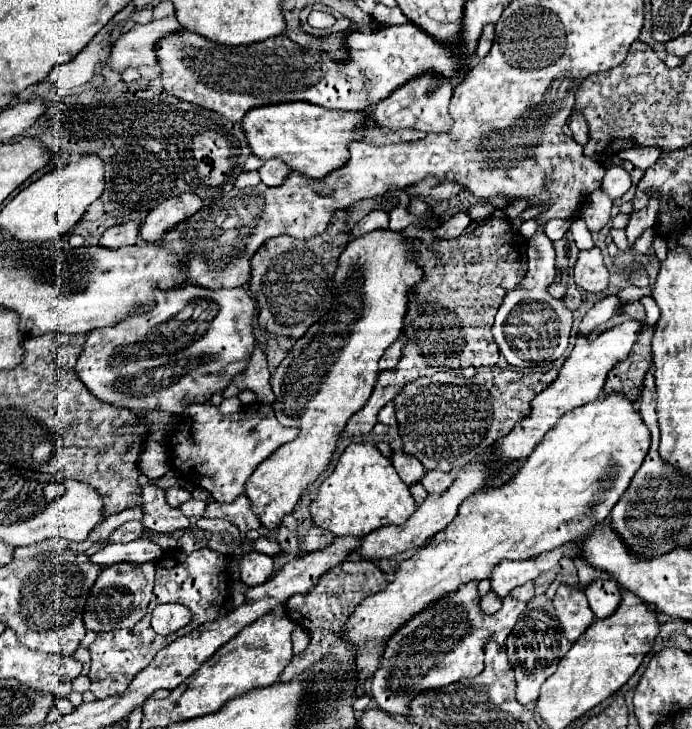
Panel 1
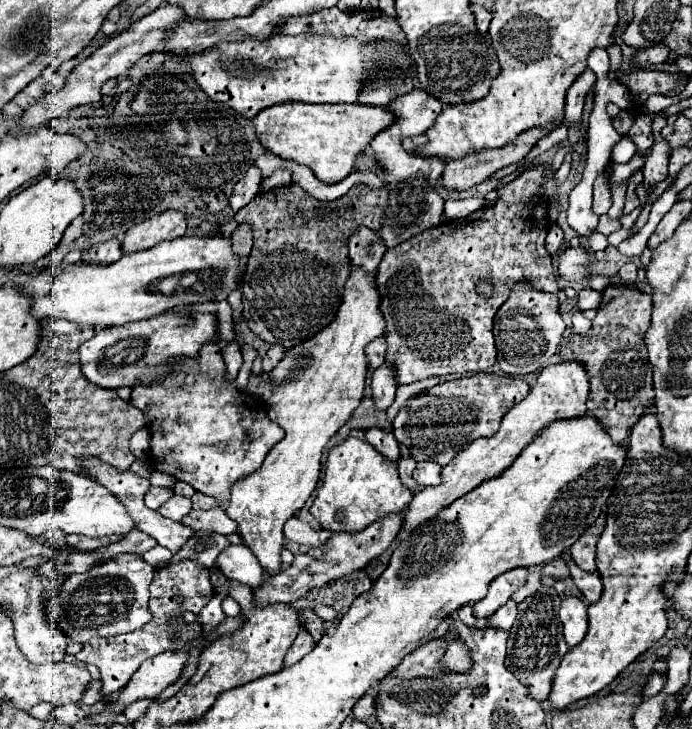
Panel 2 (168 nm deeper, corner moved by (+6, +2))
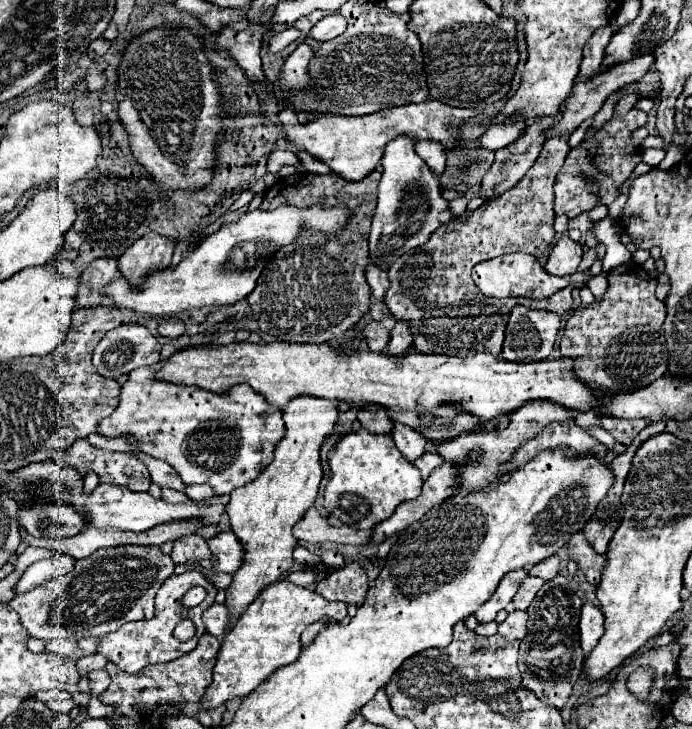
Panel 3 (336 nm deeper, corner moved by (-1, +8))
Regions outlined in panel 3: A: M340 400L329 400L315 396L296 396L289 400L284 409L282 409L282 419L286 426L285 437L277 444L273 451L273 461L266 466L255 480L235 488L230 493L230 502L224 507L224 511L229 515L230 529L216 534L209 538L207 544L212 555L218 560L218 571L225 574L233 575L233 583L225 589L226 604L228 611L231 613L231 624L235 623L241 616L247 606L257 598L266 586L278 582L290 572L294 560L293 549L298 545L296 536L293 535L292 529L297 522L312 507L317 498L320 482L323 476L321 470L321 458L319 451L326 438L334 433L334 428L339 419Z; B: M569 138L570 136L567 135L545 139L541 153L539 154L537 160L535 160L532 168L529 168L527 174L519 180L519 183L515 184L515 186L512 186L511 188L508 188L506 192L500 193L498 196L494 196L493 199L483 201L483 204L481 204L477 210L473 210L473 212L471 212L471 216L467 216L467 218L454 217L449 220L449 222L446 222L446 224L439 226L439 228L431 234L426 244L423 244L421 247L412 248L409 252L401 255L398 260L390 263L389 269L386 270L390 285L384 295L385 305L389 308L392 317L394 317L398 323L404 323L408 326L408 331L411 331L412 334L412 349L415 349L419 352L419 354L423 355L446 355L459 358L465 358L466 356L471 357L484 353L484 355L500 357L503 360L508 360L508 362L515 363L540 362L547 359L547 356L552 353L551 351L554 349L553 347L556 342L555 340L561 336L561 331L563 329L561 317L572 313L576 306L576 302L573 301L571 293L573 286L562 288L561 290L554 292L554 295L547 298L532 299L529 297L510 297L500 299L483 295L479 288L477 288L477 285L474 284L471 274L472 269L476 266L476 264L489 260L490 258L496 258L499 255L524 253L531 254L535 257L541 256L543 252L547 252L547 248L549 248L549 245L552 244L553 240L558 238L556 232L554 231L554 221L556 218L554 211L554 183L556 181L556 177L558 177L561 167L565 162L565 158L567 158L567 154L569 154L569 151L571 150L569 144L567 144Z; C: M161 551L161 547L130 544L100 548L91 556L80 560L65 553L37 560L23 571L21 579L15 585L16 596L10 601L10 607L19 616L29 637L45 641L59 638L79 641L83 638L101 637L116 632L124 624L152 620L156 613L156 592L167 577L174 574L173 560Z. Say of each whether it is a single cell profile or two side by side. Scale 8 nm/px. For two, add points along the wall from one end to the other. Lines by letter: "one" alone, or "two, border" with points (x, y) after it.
A: two, border (231, 529), (242, 544), (245, 552), (242, 565), (234, 575)
B: two, border (561, 316), (554, 311), (530, 308), (517, 303), (507, 316), (500, 356)
C: two, border (77, 560), (65, 575), (60, 575), (16, 594)

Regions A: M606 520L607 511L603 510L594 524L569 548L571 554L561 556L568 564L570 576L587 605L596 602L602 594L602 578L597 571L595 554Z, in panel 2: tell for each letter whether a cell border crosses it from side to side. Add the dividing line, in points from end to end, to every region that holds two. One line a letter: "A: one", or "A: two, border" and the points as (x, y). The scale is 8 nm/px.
A: two, border (571, 554), (572, 559), (581, 568), (588, 571), (596, 571)

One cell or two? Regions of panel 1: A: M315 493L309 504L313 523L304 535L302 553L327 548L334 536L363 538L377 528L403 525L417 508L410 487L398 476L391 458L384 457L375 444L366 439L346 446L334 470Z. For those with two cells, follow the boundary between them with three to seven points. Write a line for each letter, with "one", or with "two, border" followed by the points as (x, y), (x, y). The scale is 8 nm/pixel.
A: two, border (312, 523), (324, 527), (334, 535)

